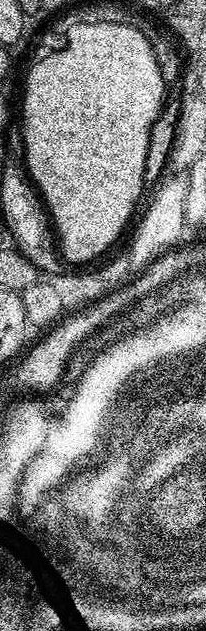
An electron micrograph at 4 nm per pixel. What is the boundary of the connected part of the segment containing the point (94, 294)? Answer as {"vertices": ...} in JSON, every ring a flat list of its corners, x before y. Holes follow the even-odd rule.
{"vertices":[[181,179,164,180,155,190,157,190,145,213,141,219,136,222,136,229,128,242,126,248,113,260,106,260,99,269,91,267,78,271,62,271,60,273,46,274,37,279,37,284,48,285,60,298,60,307,65,313,72,313,78,309,86,307,88,304,106,296,109,292,118,287,122,287,124,283,139,275,142,269,152,261,156,261,159,256,165,252,170,252,174,247,178,246,183,240,183,233,187,230,187,222,185,220,186,211,186,187,188,180],[137,249,141,249,141,253,137,253],[137,257,145,257,145,261,137,261],[133,261,137,261,137,265,133,265]]}

